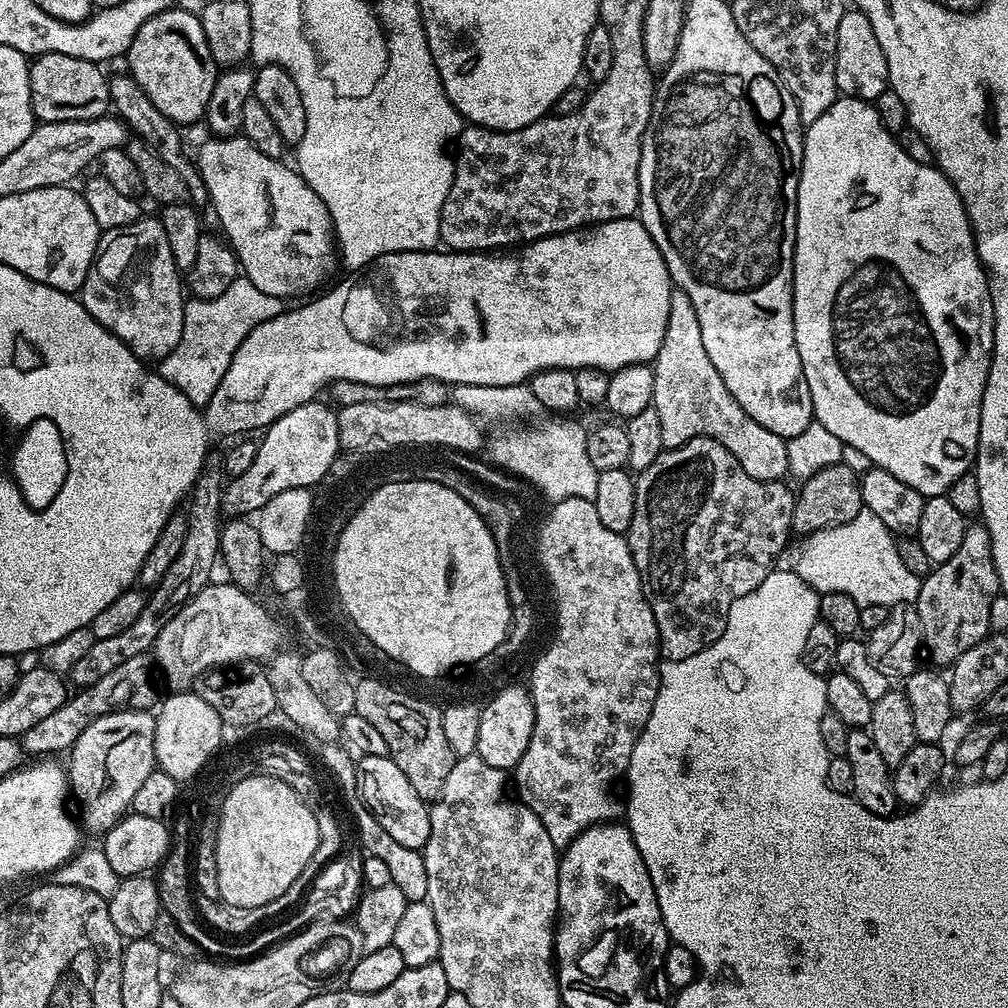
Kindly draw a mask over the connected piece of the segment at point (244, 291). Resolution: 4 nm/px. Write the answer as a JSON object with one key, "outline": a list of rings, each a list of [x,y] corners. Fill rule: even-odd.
{"outline":[[[238,278],[229,286],[226,294],[218,294],[218,298],[213,300],[189,299],[184,306],[182,338],[171,354],[159,361],[158,371],[160,375],[163,376],[166,382],[170,382],[175,388],[182,390],[182,394],[186,394],[186,398],[190,398],[192,404],[197,406],[207,405],[208,400],[214,394],[214,390],[222,382],[238,346],[242,346],[244,339],[259,324],[280,315],[281,312],[285,311],[285,308],[285,301],[281,297],[262,294],[252,286],[247,278]]]}

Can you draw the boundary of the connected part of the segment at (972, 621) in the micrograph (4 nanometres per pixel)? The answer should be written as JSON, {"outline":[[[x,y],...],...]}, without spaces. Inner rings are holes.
{"outline":[[[972,523],[965,527],[954,558],[946,558],[946,562],[935,565],[931,569],[933,572],[921,579],[920,593],[914,602],[920,629],[924,632],[923,647],[932,655],[934,663],[945,666],[955,664],[970,646],[989,635],[992,628],[990,605],[1002,592],[992,557],[992,536],[983,523]]]}

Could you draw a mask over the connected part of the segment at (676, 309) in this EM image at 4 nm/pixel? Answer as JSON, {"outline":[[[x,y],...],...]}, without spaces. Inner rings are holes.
{"outline":[[[673,287],[670,294],[670,314],[666,318],[666,334],[662,338],[660,352],[652,364],[654,374],[654,394],[652,407],[658,414],[658,422],[662,425],[662,442],[665,449],[677,448],[693,440],[695,436],[708,436],[717,440],[750,474],[750,478],[759,480],[784,480],[788,471],[788,445],[785,437],[766,430],[766,426],[758,426],[746,410],[738,402],[734,402],[734,394],[726,390],[726,382],[722,382],[722,374],[714,370],[714,362],[710,362],[710,354],[706,354],[706,346],[702,346],[702,326],[698,326],[698,314],[694,314],[694,302],[690,302],[690,294],[681,288]]]}

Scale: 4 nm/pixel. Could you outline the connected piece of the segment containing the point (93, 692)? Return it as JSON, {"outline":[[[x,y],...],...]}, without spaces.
{"outline":[[[147,655],[135,656],[130,658],[130,662],[122,662],[118,670],[110,670],[110,674],[106,674],[106,678],[98,678],[94,686],[81,688],[75,694],[69,695],[68,701],[58,706],[54,714],[30,726],[30,730],[26,730],[24,736],[19,737],[21,749],[27,755],[29,752],[32,758],[52,758],[57,755],[55,752],[67,753],[72,743],[78,738],[78,734],[82,734],[82,730],[86,730],[90,722],[94,722],[100,716],[105,716],[107,712],[151,709],[153,707],[151,704],[157,703],[156,692],[152,689],[151,671],[153,672],[153,669],[150,667]]]}

